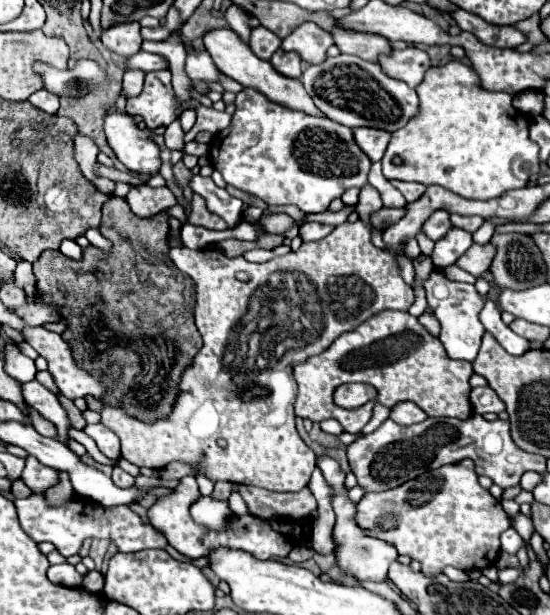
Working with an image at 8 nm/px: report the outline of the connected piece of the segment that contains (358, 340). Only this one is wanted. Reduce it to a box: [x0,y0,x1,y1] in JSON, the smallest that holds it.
[294,311,472,433]

